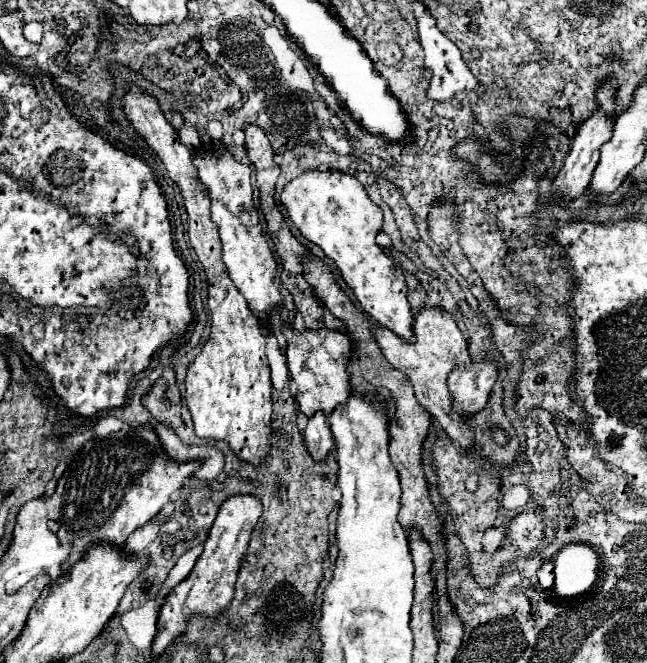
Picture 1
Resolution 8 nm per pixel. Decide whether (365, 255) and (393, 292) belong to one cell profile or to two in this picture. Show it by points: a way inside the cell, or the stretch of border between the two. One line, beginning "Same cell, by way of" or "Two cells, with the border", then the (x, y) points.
Same cell, by way of (379, 269), (389, 294)

